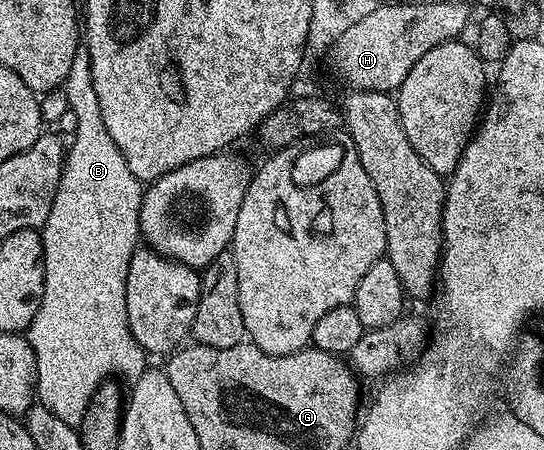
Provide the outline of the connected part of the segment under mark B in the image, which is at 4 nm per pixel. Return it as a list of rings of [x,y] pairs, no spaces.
[[[81,48],[73,56],[73,65],[61,89],[68,98],[70,117],[75,117],[75,139],[66,147],[63,175],[55,193],[53,208],[47,223],[41,227],[45,264],[43,295],[37,316],[27,327],[25,337],[36,354],[38,401],[62,420],[79,424],[100,386],[114,378],[136,380],[149,366],[149,355],[141,349],[137,340],[133,340],[125,312],[129,264],[141,242],[139,217],[145,186],[137,180],[137,176],[133,176],[133,172],[129,172],[129,164],[125,164],[121,148],[117,148],[117,144],[113,144],[113,136],[105,132],[105,119],[101,116],[101,104],[97,101],[97,88],[93,88],[93,72],[86,49]]]

